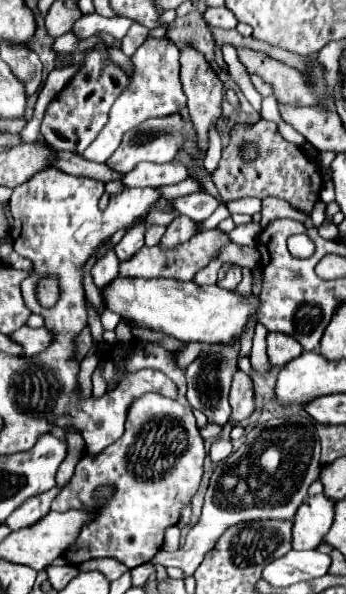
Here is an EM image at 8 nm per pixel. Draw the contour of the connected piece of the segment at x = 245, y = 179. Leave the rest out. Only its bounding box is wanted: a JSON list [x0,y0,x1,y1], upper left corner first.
[213,119,321,213]

